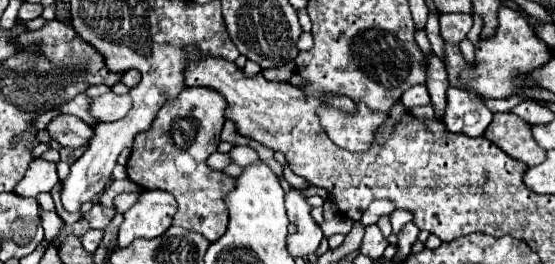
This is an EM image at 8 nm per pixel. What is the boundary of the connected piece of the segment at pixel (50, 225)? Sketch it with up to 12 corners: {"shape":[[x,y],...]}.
{"shape":[[42,210],[44,240],[52,238],[64,226],[64,220],[54,210]]}

